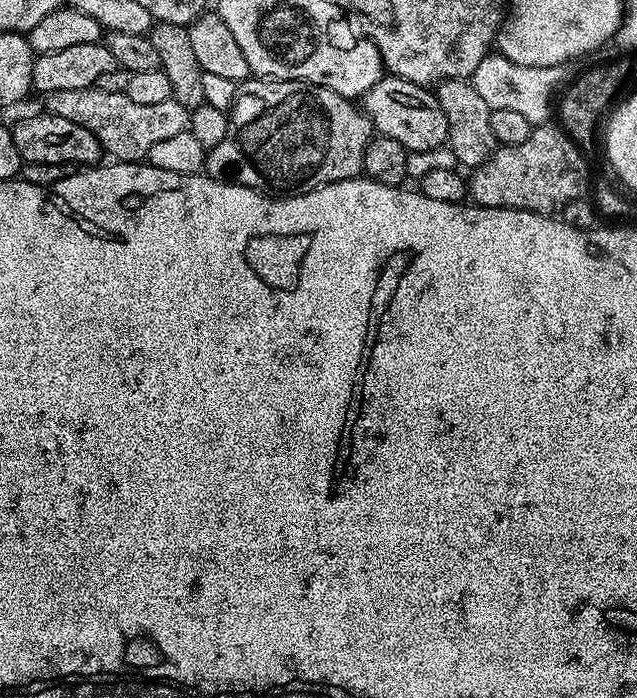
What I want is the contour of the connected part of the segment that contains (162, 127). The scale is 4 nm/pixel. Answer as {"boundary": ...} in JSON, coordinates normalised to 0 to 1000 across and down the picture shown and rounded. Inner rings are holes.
{"boundary":[[[154,123],[129,129],[91,129],[68,139],[68,153],[82,166],[110,169],[122,181],[135,181],[148,198],[154,198],[159,213],[176,222],[182,232],[220,232],[228,228],[235,209],[267,198],[273,192],[295,188],[297,156],[278,143],[246,146],[237,150],[209,146],[196,132],[168,132]]]}

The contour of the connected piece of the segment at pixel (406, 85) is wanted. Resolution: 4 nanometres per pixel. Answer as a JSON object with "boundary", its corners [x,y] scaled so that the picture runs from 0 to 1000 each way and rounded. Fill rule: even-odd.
{"boundary":[[[614,106],[604,107],[603,113],[581,123],[568,140],[568,159],[595,193],[619,198],[619,203],[631,203],[642,219],[673,218],[699,211],[703,205],[700,163],[694,163],[694,152],[683,130],[664,120],[637,117]]]}

